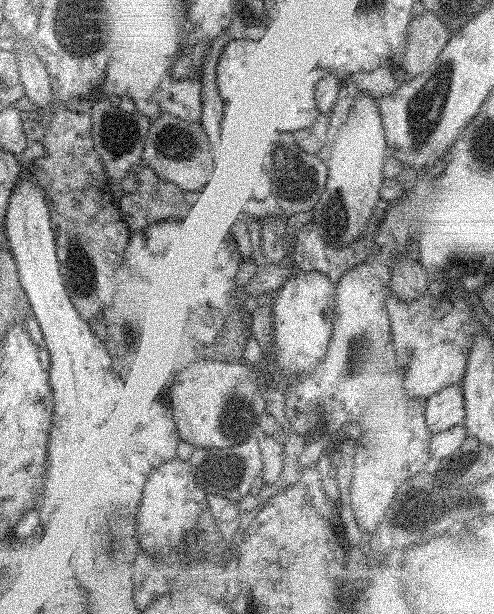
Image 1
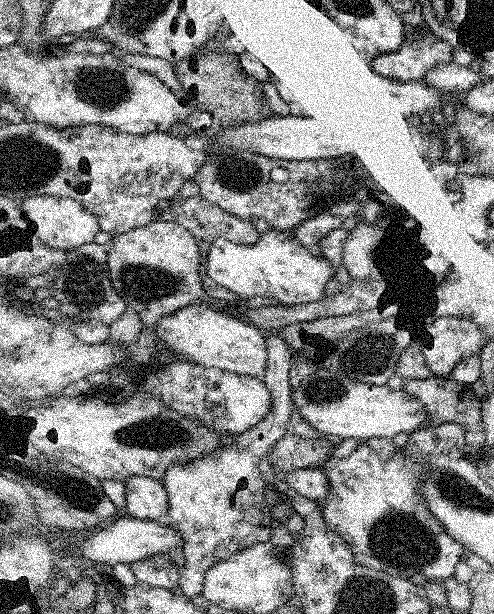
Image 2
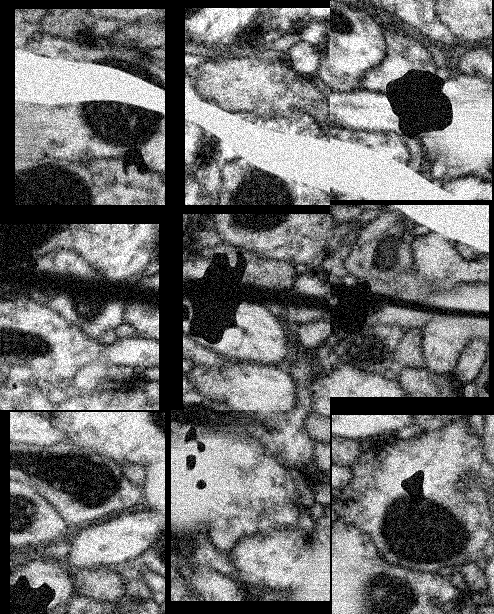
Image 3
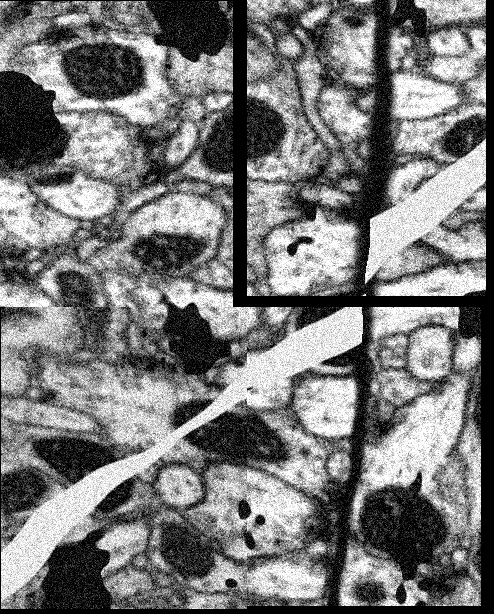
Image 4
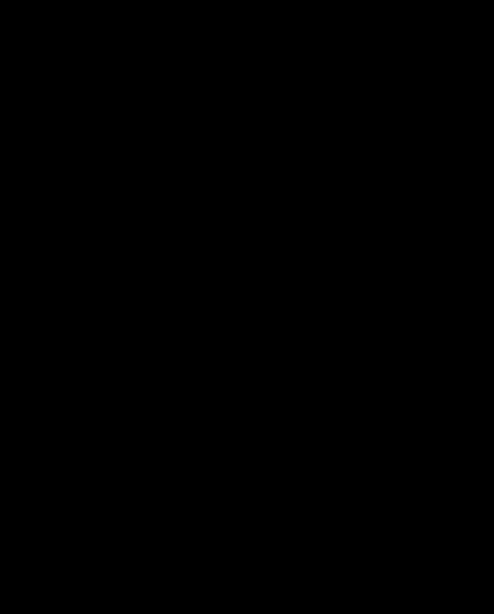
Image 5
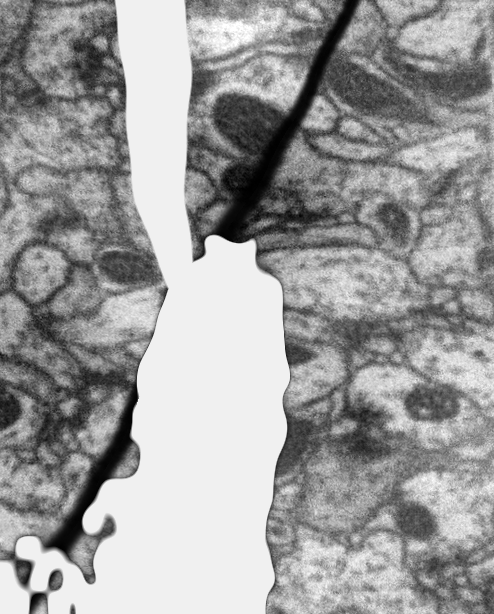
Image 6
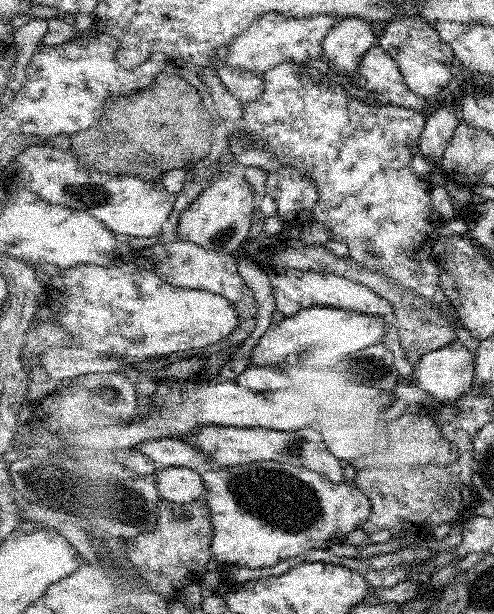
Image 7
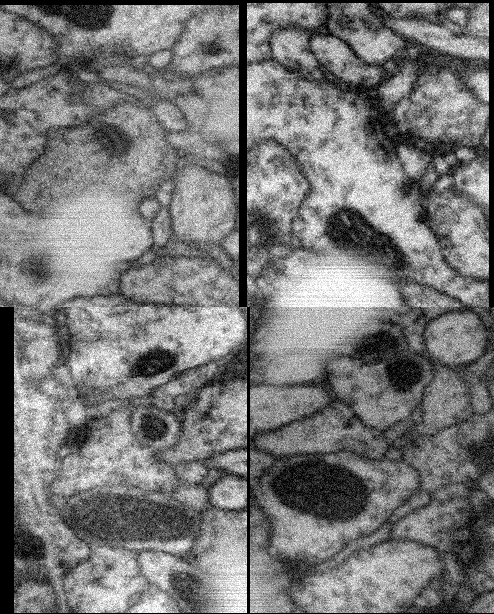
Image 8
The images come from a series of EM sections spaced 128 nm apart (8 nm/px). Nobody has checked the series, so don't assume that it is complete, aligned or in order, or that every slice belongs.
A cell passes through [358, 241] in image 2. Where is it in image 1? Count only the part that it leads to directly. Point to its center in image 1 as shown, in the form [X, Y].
[177, 149]

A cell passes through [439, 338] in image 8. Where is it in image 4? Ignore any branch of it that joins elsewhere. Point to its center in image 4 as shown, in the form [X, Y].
[431, 352]

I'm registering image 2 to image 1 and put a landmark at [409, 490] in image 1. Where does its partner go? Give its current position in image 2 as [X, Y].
[64, 460]

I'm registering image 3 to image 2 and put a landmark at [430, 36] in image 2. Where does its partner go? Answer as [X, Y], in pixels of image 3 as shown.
[409, 49]

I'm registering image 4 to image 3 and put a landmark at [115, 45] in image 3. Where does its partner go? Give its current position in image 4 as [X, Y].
[94, 31]

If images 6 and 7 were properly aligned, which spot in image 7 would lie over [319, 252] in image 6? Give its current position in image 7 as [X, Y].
[168, 344]

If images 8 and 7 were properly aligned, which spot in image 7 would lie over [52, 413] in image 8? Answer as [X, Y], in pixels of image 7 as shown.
[21, 371]

